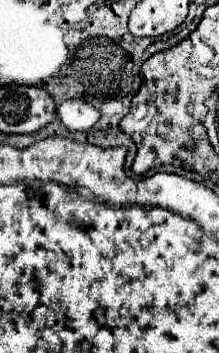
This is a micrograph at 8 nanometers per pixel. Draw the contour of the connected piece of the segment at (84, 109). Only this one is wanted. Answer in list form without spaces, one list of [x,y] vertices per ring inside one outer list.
[[[72,98],[72,100],[66,100],[64,104],[58,106],[58,118],[62,120],[62,124],[72,130],[72,132],[84,132],[84,130],[90,130],[100,114],[94,106],[86,104],[86,100],[78,100],[78,98]]]

